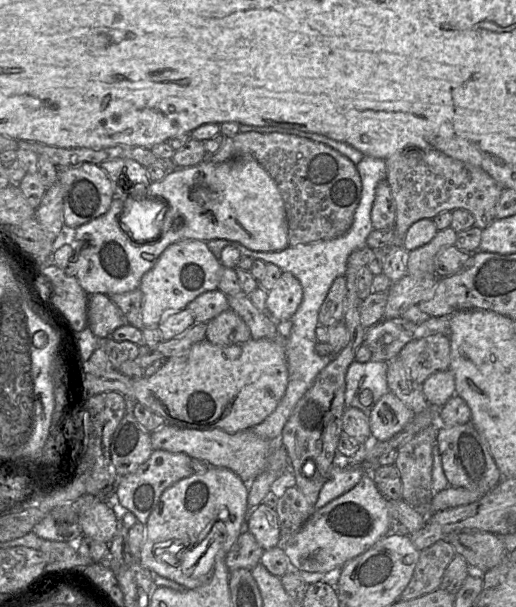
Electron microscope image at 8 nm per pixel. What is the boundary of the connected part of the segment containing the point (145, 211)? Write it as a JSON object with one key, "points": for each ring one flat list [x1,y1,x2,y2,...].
{"points":[[157,196,125,199,119,222,136,243,154,241,159,238,164,216,169,208]]}

